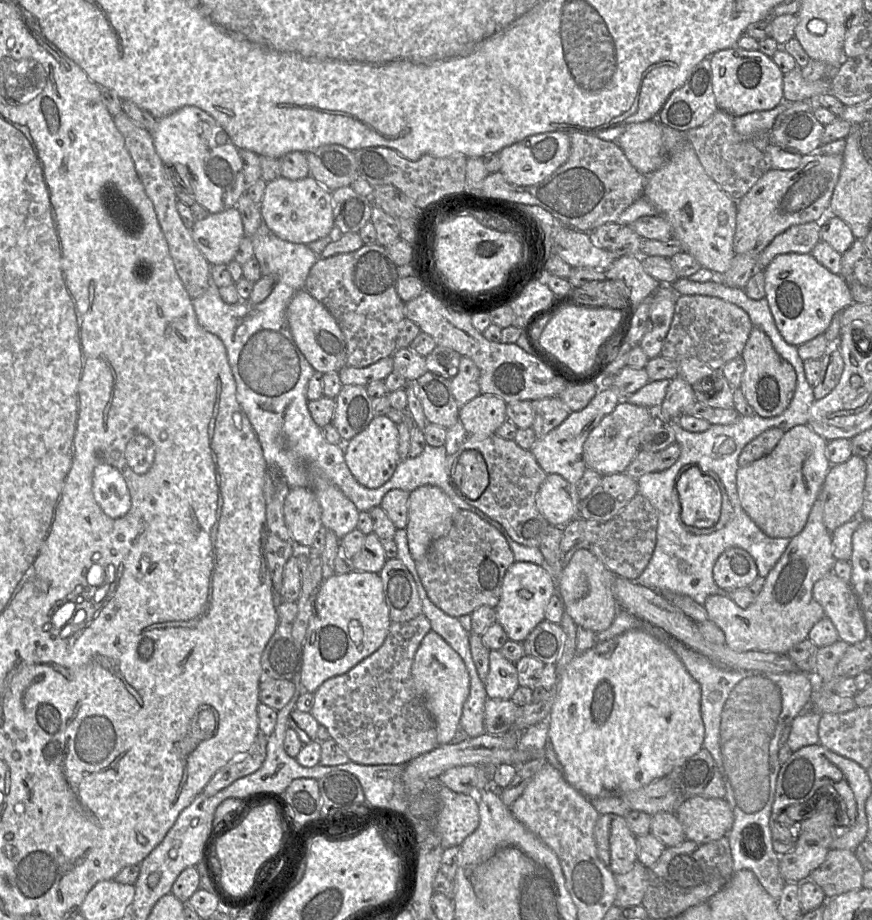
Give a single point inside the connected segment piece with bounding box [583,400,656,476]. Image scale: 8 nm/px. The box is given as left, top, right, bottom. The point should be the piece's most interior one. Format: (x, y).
(610, 447)

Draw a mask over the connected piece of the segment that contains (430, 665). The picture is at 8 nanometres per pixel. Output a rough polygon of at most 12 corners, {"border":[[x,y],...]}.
{"border":[[430,630],[411,673],[438,744],[459,730],[470,692],[463,659]]}

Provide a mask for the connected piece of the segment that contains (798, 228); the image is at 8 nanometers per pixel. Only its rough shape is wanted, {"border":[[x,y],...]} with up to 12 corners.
{"border":[[820,221],[789,227],[758,255],[753,274],[778,255],[811,253]]}

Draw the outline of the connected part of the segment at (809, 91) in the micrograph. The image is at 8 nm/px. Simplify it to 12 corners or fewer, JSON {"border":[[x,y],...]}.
{"border":[[796,65],[783,73],[783,99],[798,101],[830,90],[830,79],[808,81]]}

